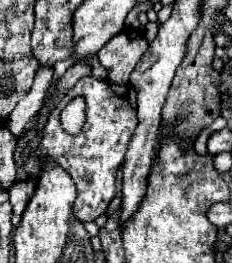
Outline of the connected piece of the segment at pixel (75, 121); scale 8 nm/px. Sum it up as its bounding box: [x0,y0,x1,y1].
[62,98,84,134]

